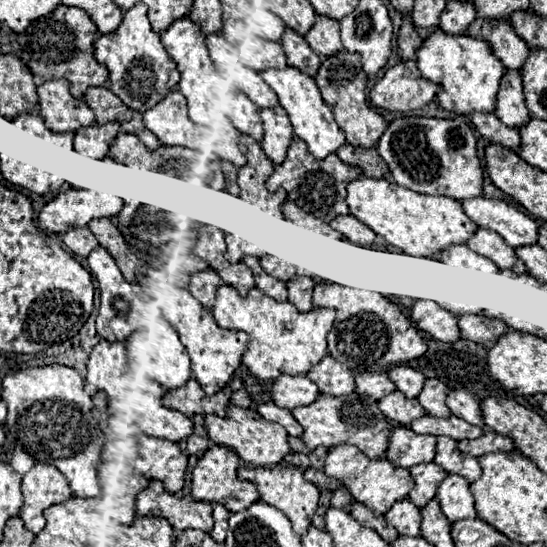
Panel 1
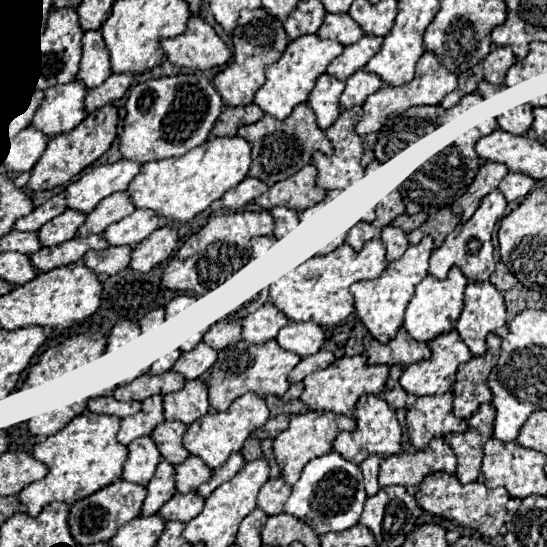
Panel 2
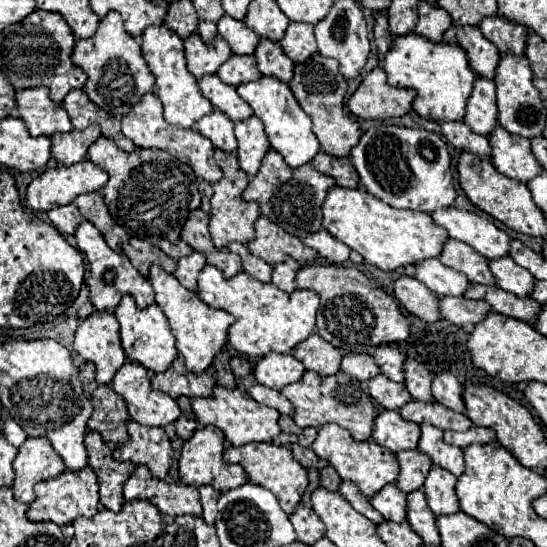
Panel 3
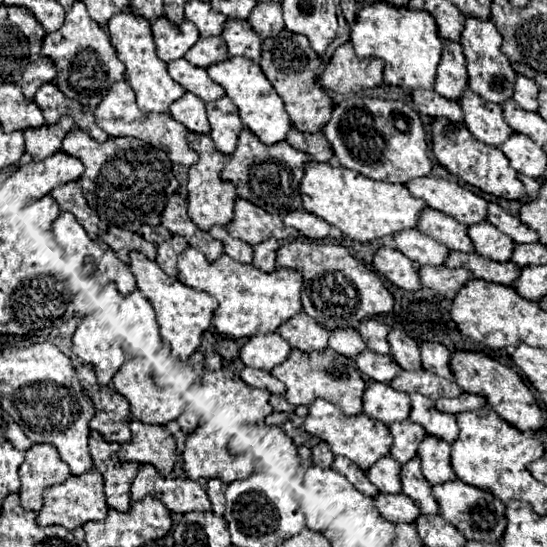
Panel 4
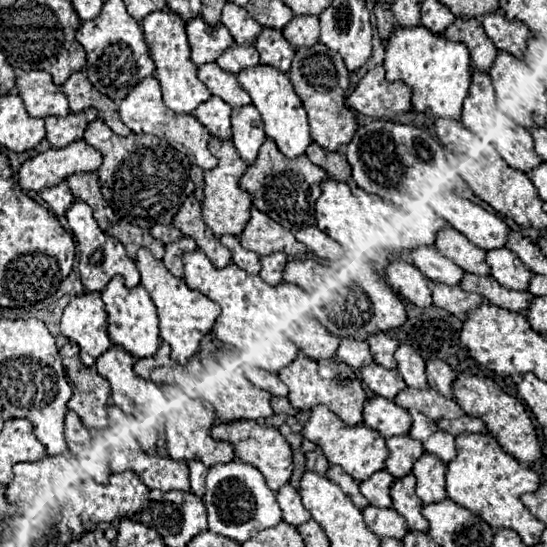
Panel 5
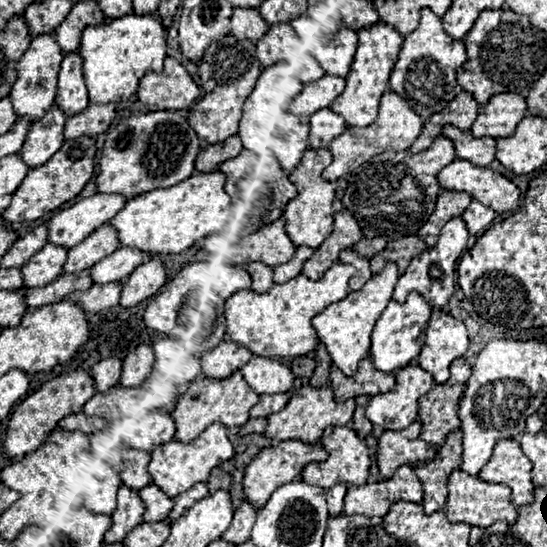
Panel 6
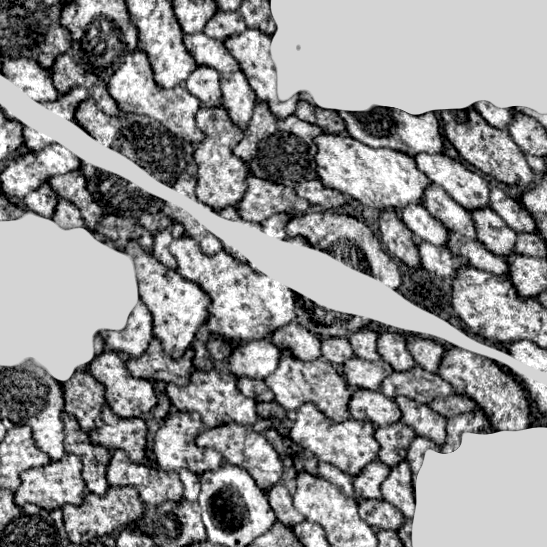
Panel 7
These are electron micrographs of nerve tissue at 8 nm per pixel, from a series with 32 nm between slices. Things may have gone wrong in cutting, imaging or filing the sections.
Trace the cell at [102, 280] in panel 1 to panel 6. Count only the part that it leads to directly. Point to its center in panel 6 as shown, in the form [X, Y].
[431, 274]

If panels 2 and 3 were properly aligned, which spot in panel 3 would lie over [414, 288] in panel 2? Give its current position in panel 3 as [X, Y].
[168, 320]

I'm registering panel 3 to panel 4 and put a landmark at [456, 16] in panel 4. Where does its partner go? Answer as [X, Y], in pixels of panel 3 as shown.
[489, 47]

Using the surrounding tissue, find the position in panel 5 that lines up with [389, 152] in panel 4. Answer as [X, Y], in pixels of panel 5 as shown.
[409, 183]

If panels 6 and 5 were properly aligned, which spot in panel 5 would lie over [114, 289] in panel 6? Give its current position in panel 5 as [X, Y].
[436, 287]

